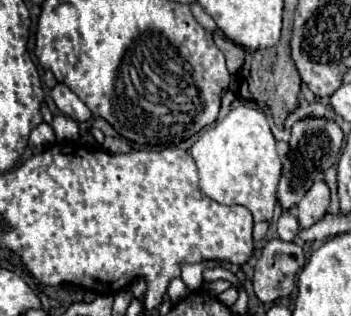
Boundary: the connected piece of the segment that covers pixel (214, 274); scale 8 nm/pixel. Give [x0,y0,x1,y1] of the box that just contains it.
[202,266,240,288]

